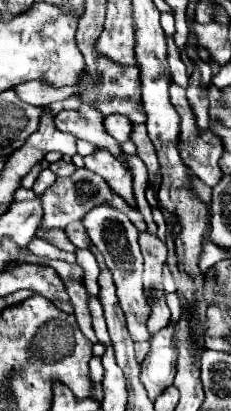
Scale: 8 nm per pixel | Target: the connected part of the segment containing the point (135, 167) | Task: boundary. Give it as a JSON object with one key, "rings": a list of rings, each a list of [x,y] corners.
{"rings":[[[125,155],[125,157],[127,157],[127,161],[129,161],[131,175],[133,175],[133,179],[135,179],[135,191],[133,191],[133,193],[135,193],[137,209],[143,213],[143,217],[145,217],[145,221],[147,221],[149,233],[157,235],[157,225],[155,225],[155,221],[153,221],[153,211],[151,211],[147,199],[145,199],[145,189],[147,189],[147,167],[145,167],[145,163],[143,163],[137,155],[135,155],[135,157]]]}

